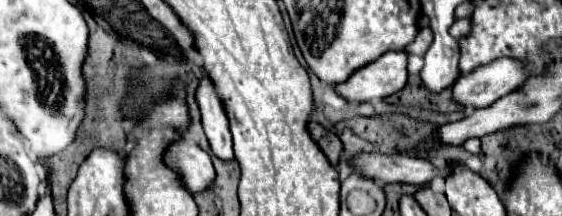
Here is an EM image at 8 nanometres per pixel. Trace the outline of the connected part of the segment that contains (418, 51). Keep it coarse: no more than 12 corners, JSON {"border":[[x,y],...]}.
{"border":[[430,27],[422,28],[414,42],[406,46],[408,54],[424,56],[432,43]]}

